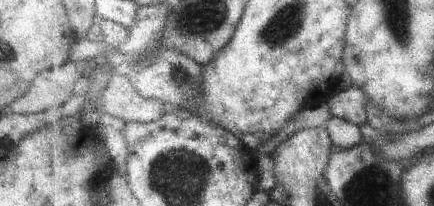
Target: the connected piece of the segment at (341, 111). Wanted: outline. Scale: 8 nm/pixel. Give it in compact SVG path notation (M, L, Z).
M350 84L345 85L344 89L327 103L333 117L346 118L362 127L368 122L368 104L370 98L364 88Z

